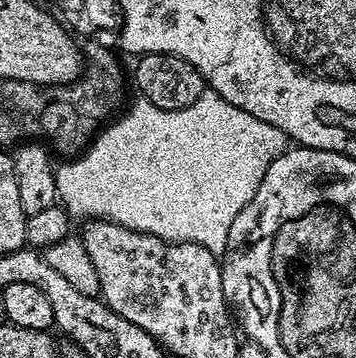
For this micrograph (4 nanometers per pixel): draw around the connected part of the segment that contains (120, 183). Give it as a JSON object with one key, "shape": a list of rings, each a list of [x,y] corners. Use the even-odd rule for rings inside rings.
{"shape":[[[208,89],[195,105],[178,111],[164,111],[143,98],[136,102],[129,112],[110,122],[84,153],[57,167],[58,200],[70,216],[82,215],[85,221],[109,219],[160,239],[198,243],[214,253],[224,252],[231,221],[253,200],[271,163],[290,146],[289,136]]]}

